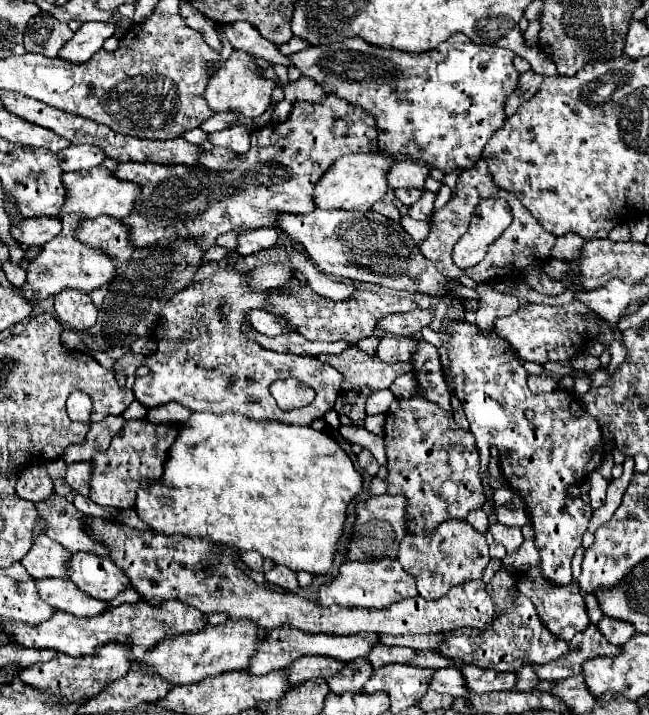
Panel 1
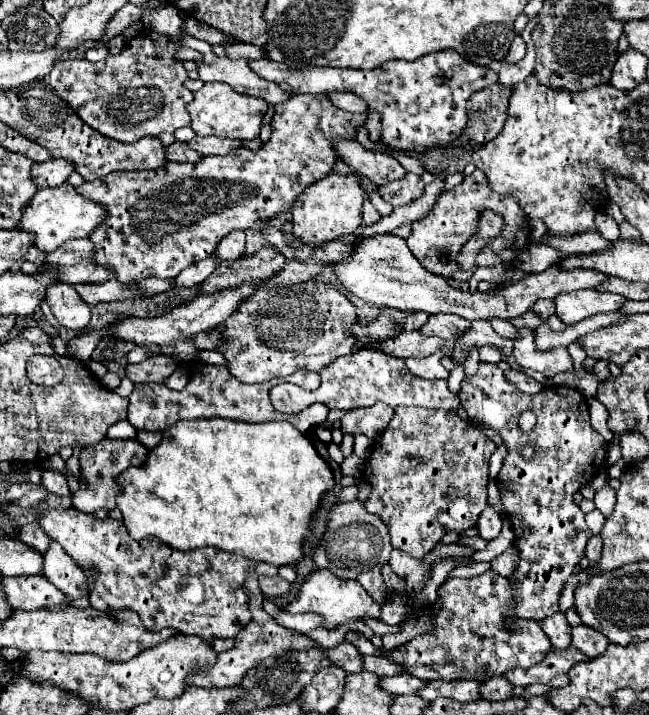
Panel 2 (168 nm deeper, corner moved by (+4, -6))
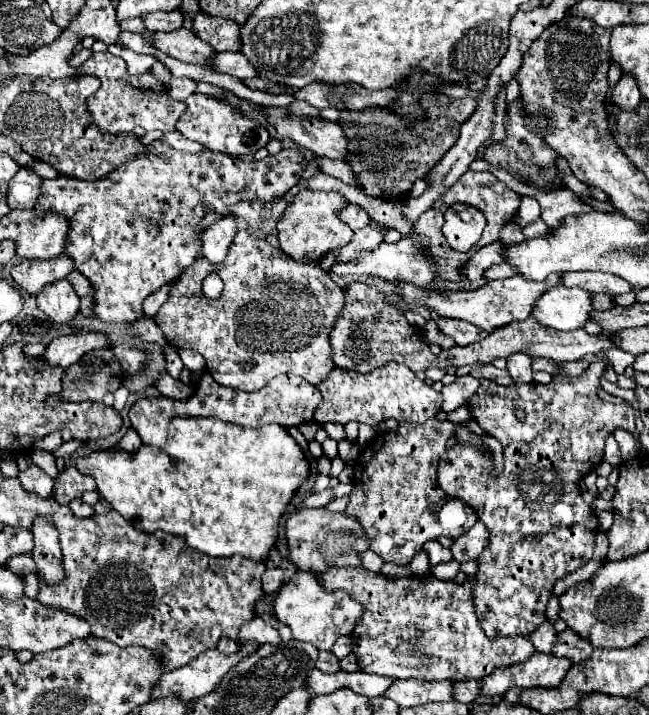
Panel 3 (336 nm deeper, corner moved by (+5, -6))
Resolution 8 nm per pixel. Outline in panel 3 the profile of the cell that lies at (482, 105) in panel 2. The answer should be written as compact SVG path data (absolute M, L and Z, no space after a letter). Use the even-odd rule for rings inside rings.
M423 94L421 106L431 124L405 126L387 108L371 106L359 112L343 110L339 124L349 138L347 164L357 174L363 190L371 196L401 202L407 196L417 178L425 178L427 172L443 158L443 154L457 142L461 124L471 116L477 106L473 98L449 98L443 94Z

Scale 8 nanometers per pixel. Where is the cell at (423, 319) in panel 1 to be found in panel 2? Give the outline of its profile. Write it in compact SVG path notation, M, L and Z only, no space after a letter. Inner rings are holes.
M430 316L428 322L420 328L426 336L438 336L444 340L456 340L472 328L470 320L460 316Z

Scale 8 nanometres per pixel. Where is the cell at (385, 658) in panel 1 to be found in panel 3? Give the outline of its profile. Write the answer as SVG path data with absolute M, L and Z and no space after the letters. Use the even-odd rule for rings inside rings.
M319 652L319 660L317 660L317 666L315 666L317 670L321 670L321 672L327 672L327 674L333 674L333 672L337 672L337 670L341 670L339 668L339 658L335 658L335 654L333 652Z

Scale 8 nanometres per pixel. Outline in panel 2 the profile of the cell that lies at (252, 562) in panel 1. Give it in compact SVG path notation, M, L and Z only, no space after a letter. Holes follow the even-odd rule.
M252 572L252 576L248 576L246 580L246 592L248 592L248 598L250 598L250 614L252 614L252 624L246 624L244 630L238 632L236 636L236 644L232 650L228 652L220 652L216 656L216 662L214 666L210 668L200 668L196 672L192 672L188 676L188 684L192 686L214 686L214 688L224 688L224 686L238 686L244 672L248 672L248 668L252 668L256 662L268 658L268 656L280 656L280 652L286 652L286 650L296 650L296 648L312 648L316 646L316 642L312 642L310 638L306 638L304 634L298 634L294 630L288 630L284 626L280 626L278 622L274 622L274 618L270 618L264 608L262 608L262 602L264 602L264 596L258 588L258 574Z

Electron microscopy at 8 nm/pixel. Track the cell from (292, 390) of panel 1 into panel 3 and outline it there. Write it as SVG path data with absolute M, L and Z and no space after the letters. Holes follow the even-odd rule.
M389 362L383 368L371 370L367 374L361 374L357 370L343 370L333 368L329 376L317 384L323 400L315 412L315 420L325 422L361 422L375 426L377 422L383 422L387 418L395 420L407 420L407 422L425 422L427 418L433 418L441 410L441 394L435 392L429 384L419 380L413 372L409 372L407 366Z

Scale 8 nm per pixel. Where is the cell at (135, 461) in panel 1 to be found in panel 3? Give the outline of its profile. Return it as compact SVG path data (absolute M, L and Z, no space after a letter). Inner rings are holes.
M75 498L75 500L71 500L71 502L69 502L69 508L73 510L73 514L75 514L77 518L89 518L89 516L93 514L93 508L91 508L89 504L81 502L81 498Z

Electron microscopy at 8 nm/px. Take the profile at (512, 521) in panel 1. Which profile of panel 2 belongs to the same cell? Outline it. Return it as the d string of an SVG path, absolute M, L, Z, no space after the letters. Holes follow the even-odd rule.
M484 508L476 528L478 528L480 538L494 540L500 534L500 530L502 530L502 516L496 510L492 510L492 508Z

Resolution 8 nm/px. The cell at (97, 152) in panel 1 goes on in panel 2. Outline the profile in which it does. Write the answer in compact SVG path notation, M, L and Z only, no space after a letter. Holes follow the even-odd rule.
M48 160L44 164L32 164L32 180L36 188L58 188L66 182L72 170L68 160Z

